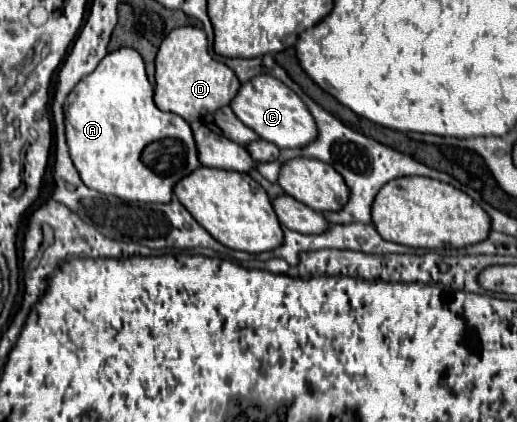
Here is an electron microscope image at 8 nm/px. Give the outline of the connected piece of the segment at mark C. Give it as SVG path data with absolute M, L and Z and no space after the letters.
M260 74L244 82L236 98L230 102L230 108L242 124L278 148L302 148L316 138L316 122L312 120L312 114L304 102L278 78L272 78L268 74Z

